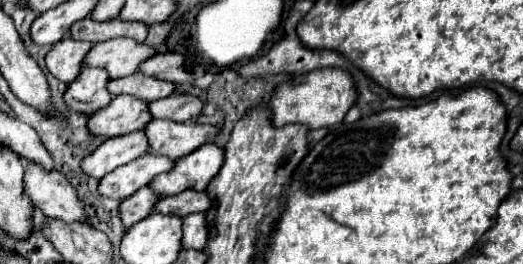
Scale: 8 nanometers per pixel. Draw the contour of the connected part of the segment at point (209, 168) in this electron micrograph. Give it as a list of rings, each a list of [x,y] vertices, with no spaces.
[[[203,144],[191,154],[175,160],[169,172],[155,176],[149,182],[149,188],[161,198],[183,192],[187,188],[201,192],[207,188],[207,182],[219,172],[221,166],[223,166],[223,148],[215,144]]]

